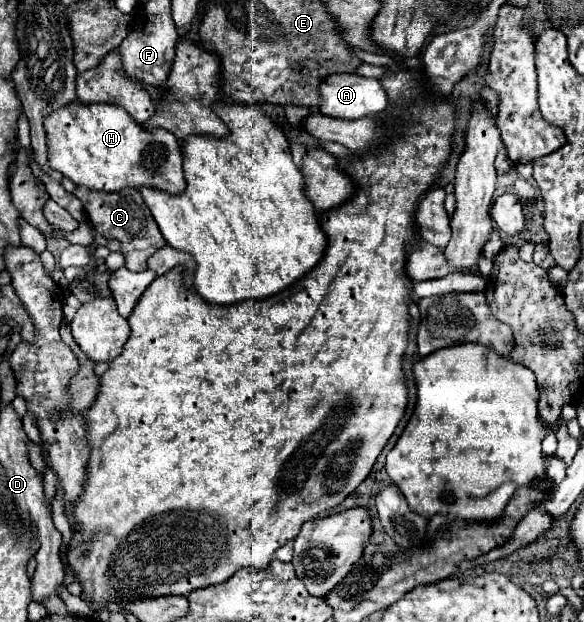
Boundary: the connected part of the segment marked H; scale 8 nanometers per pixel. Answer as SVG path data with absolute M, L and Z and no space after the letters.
M75 103L69 111L57 111L45 119L49 135L49 165L77 187L91 191L117 193L123 189L159 189L169 195L185 191L183 151L169 131L145 131L129 119L129 113L107 103L81 107Z

